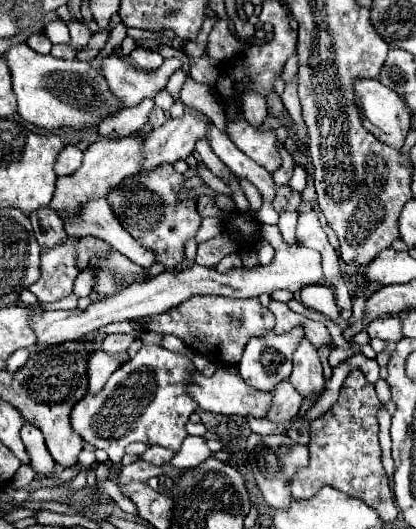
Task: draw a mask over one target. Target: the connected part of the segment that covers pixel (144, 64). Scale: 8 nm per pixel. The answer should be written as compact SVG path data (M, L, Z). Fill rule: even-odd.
M135 48L129 58L131 58L133 66L137 66L141 70L147 70L147 72L149 70L157 70L163 64L163 58L161 58L159 52L145 50L145 48Z

